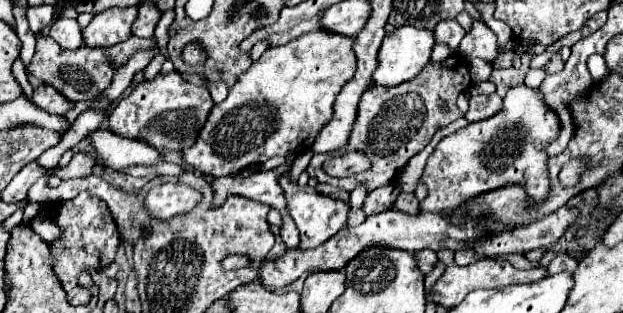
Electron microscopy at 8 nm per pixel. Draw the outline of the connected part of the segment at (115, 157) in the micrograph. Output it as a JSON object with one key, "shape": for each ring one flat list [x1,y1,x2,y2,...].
{"shape":[[108,130,92,132,92,146,96,148,102,162,112,170,122,170,132,164,162,162,162,156,156,152,156,148,152,148,144,142,138,142,138,140,122,138]]}

